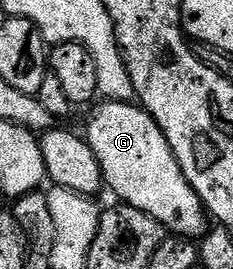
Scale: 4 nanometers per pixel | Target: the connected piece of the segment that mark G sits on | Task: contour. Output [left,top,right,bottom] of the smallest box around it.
[86,100,210,239]

